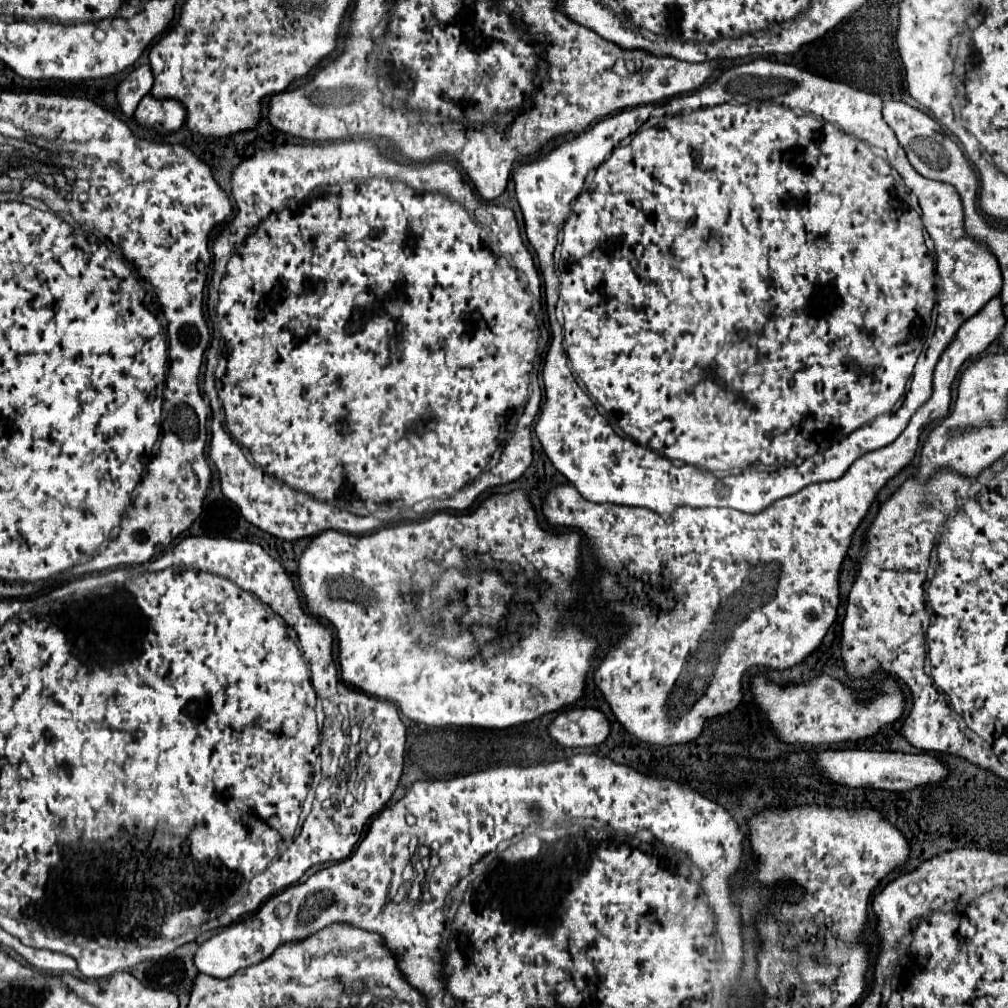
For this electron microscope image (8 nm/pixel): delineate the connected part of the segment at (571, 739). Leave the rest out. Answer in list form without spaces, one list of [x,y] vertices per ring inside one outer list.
[[[570,707],[548,727],[550,735],[566,747],[594,747],[610,735],[610,719],[594,707]]]

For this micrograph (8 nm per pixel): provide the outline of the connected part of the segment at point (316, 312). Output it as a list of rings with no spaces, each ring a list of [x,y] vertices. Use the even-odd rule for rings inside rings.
[[[366,139],[366,141],[340,141],[340,143],[326,143],[326,145],[284,145],[284,147],[276,147],[276,149],[266,149],[266,151],[258,151],[256,155],[252,155],[250,159],[242,161],[236,169],[234,169],[234,175],[232,175],[232,195],[234,195],[234,201],[236,201],[236,207],[238,207],[238,213],[236,217],[226,225],[226,229],[220,231],[220,235],[216,237],[214,241],[214,283],[222,277],[220,281],[220,287],[218,287],[218,293],[220,293],[220,299],[218,297],[208,297],[208,309],[216,309],[218,313],[218,319],[220,319],[220,333],[222,333],[222,353],[220,357],[216,359],[216,351],[214,347],[210,347],[208,355],[206,355],[206,375],[204,375],[204,393],[210,397],[210,405],[214,409],[214,419],[212,419],[212,443],[210,443],[210,459],[214,461],[216,469],[218,469],[218,475],[220,475],[220,487],[222,487],[222,493],[240,507],[242,515],[256,527],[260,527],[262,531],[268,531],[270,535],[274,537],[280,537],[280,539],[286,539],[286,541],[296,541],[296,539],[302,539],[302,537],[314,537],[326,529],[334,529],[334,531],[344,531],[344,533],[352,533],[352,535],[364,535],[364,533],[370,533],[374,529],[380,527],[380,521],[376,521],[374,517],[362,517],[366,513],[370,515],[380,515],[380,513],[392,513],[396,515],[398,511],[402,509],[410,509],[414,507],[416,503],[424,501],[424,499],[430,499],[430,497],[448,497],[444,499],[444,509],[454,509],[454,511],[466,511],[474,499],[490,489],[490,487],[498,487],[498,485],[506,485],[514,479],[518,479],[526,467],[532,463],[532,443],[530,443],[530,425],[533,424],[534,418],[540,409],[540,401],[542,401],[542,390],[538,383],[536,374],[531,377],[532,391],[530,391],[530,397],[528,397],[528,387],[530,387],[530,373],[534,369],[534,361],[536,361],[536,355],[538,355],[538,327],[534,313],[532,313],[532,297],[534,297],[534,305],[540,309],[540,277],[538,277],[538,271],[534,267],[534,261],[532,255],[528,253],[526,245],[522,243],[520,239],[520,233],[518,233],[518,225],[516,225],[516,217],[512,213],[512,209],[506,209],[506,207],[494,207],[494,205],[488,205],[480,199],[476,199],[472,187],[466,183],[464,175],[462,175],[460,168],[457,164],[447,161],[445,159],[434,159],[432,163],[408,163],[407,161],[398,162],[388,159],[388,155],[384,155],[380,149],[376,149],[376,145]],[[246,447],[250,453],[252,453],[252,459],[258,467],[262,467],[268,475],[276,477],[278,481],[286,483],[286,485],[280,485],[276,479],[268,477],[262,469],[258,469],[254,463],[250,463],[246,457],[244,457],[244,451],[240,449]],[[500,449],[500,461],[496,463],[496,467],[492,467],[488,473],[486,471],[486,465],[492,461],[494,453]]]

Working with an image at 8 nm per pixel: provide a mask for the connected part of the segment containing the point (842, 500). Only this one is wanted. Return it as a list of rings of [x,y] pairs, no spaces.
[[[994,297],[980,313],[972,315],[966,325],[956,331],[956,337],[944,349],[934,369],[932,397],[914,413],[908,427],[894,443],[866,453],[840,479],[808,485],[800,493],[776,501],[762,513],[748,515],[732,509],[684,507],[678,509],[672,519],[662,519],[656,513],[640,507],[584,501],[584,497],[580,497],[572,485],[558,485],[548,493],[544,499],[544,517],[550,525],[580,529],[584,533],[583,558],[589,565],[608,567],[620,585],[624,585],[624,579],[630,577],[644,581],[646,599],[634,598],[634,591],[630,589],[624,604],[614,611],[617,619],[619,617],[619,621],[630,628],[628,637],[622,639],[618,647],[612,647],[608,657],[594,673],[596,685],[610,703],[616,719],[630,735],[652,745],[692,741],[700,735],[708,717],[724,715],[736,709],[742,699],[742,679],[748,671],[794,667],[820,645],[828,627],[836,619],[840,601],[838,573],[850,547],[854,529],[864,519],[880,487],[912,461],[924,425],[934,419],[942,419],[948,413],[952,399],[950,385],[962,363],[982,353],[1000,335],[1004,325],[1004,305],[1000,305],[1000,297]]]

